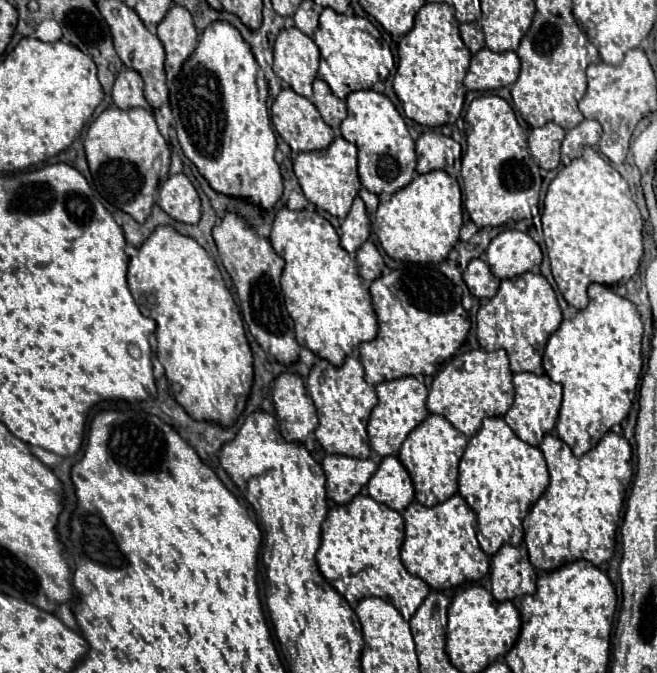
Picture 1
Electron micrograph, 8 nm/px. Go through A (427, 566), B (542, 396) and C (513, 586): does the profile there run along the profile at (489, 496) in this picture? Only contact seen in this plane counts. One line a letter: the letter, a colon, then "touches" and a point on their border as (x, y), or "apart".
A: touches (476, 524)
B: touches (517, 435)
C: touches (505, 544)

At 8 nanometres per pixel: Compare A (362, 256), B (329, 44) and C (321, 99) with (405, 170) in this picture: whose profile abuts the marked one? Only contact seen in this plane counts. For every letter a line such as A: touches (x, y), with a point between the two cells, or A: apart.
A: apart
B: touches (356, 91)
C: touches (345, 116)

